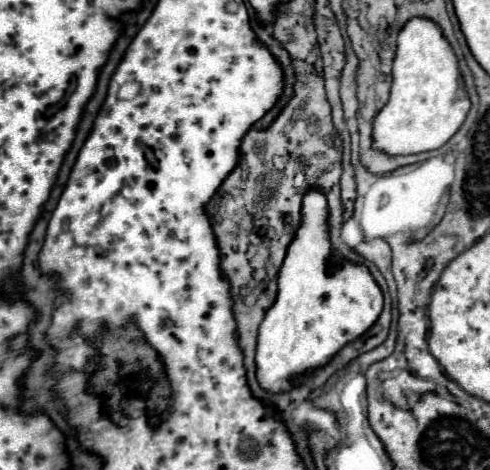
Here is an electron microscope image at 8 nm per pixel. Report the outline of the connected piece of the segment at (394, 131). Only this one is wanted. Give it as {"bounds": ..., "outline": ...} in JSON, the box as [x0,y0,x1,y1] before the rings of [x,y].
{"bounds":[374,17,468,155],"outline":[[[428,17],[408,19],[398,33],[390,99],[374,119],[374,147],[390,155],[434,151],[460,129],[468,111],[458,57],[440,25]]]}

